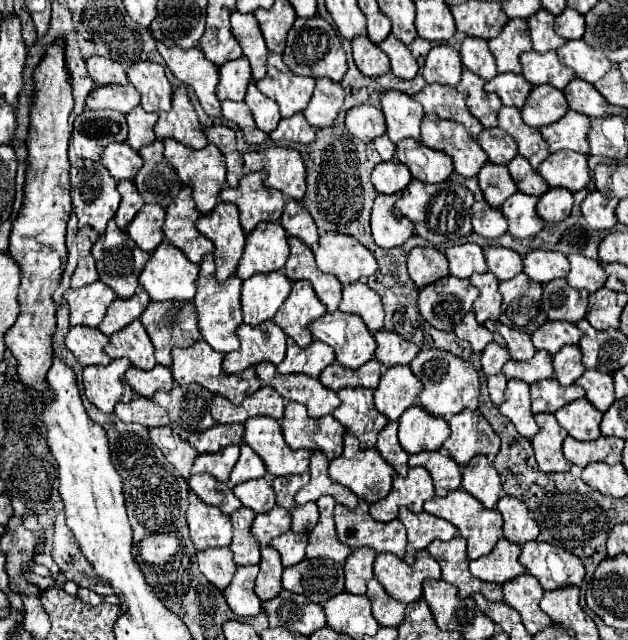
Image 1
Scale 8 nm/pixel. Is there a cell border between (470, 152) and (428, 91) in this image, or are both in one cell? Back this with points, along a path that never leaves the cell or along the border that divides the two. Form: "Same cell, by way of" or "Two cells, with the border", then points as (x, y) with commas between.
Two cells, with the border (426, 114), (436, 115), (441, 119), (458, 121), (460, 124), (464, 125), (464, 128), (467, 129), (471, 137), (476, 138)

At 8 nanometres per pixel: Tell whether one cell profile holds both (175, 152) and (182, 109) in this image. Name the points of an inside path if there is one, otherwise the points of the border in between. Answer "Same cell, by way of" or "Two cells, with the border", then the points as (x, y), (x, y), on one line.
Two cells, with the border (163, 141), (165, 139), (174, 139), (175, 141), (181, 143), (181, 145), (184, 145), (189, 149), (196, 150), (204, 149), (208, 144)

